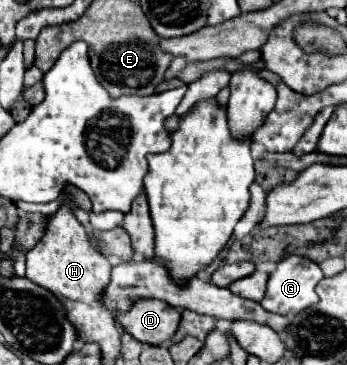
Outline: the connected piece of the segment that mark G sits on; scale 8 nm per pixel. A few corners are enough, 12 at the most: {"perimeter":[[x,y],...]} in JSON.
{"perimeter":[[286,256],[268,276],[264,310],[294,316],[318,302],[316,262]]}

